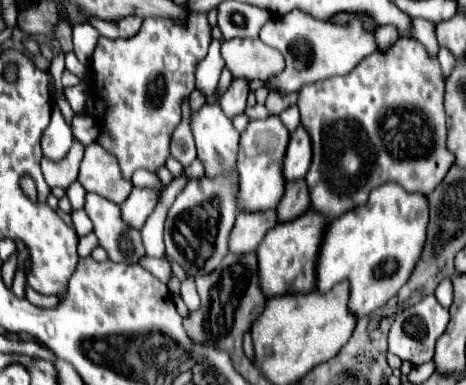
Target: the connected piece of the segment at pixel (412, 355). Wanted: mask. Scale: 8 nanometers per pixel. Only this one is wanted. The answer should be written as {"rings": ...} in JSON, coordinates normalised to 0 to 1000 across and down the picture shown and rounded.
{"rings":[[[918,766],[914,777],[906,777],[901,787],[876,797],[871,808],[863,808],[833,865],[833,912],[845,917],[850,927],[858,927],[863,938],[880,938],[884,948],[906,948],[927,938],[931,927],[931,891],[940,886],[940,875],[957,860],[957,844],[966,834],[961,803],[953,803],[931,766]]]}

